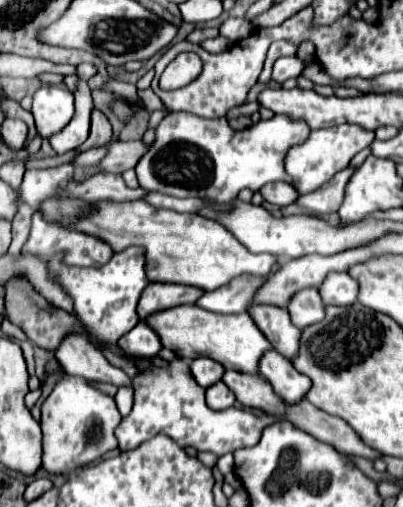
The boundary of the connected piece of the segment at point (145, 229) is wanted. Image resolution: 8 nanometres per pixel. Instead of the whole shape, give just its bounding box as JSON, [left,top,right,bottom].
[41,200,279,290]

